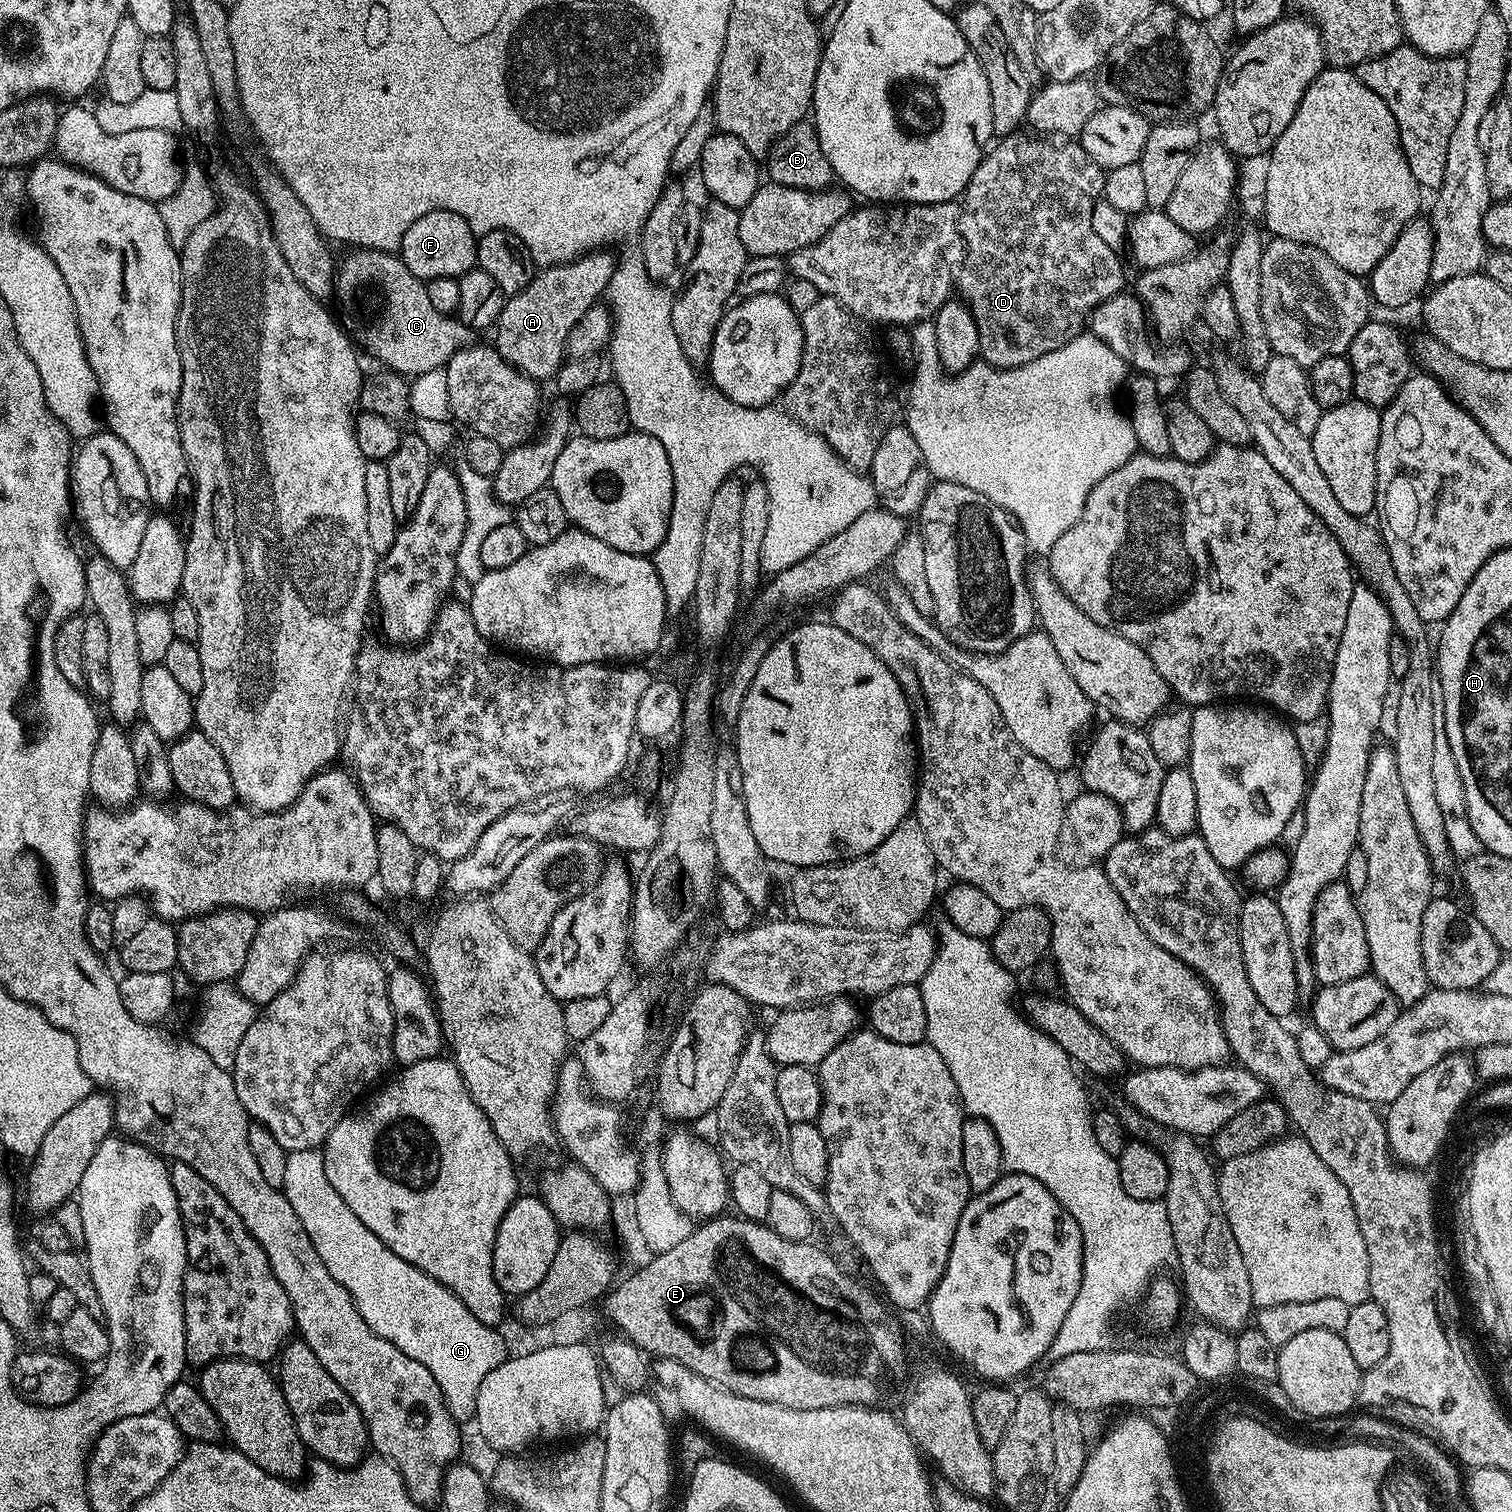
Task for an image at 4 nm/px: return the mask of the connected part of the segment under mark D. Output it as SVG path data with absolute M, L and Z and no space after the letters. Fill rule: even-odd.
M1013 134L1003 137L985 155L978 170L974 170L959 201L960 233L964 239L964 269L958 276L958 296L974 314L974 322L978 322L980 356L983 363L989 364L991 368L1017 368L1026 362L1034 362L1034 358L1042 358L1042 354L1050 354L1050 350L1058 350L1058 346L1066 346L1066 342L1085 331L1086 321L1095 308L1126 288L1124 268L1116 257L1119 256L1117 249L1106 246L1106 242L1102 242L1102 238L1098 238L1098 233L1094 230L1092 211L1104 191L1105 169L1100 168L1098 162L1094 162L1094 158L1090 158L1090 154L1086 154L1086 150L1078 142L1053 142L1039 135L1024 135Z

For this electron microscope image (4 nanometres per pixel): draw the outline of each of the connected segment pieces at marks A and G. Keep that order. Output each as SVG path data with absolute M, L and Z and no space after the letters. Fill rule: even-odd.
M608 250L585 252L584 255L577 256L575 260L569 260L566 264L553 264L550 268L537 271L523 290L507 297L504 308L494 325L496 353L506 363L513 364L519 372L529 376L531 380L537 382L551 381L566 359L570 330L574 330L574 326L578 326L580 319L591 308L597 307L599 300L596 299L599 296L601 299L607 293L610 278L618 266L617 257L612 257L610 253L611 251Z
M320 1148L289 1152L286 1158L286 1178L284 1179L282 1191L284 1197L290 1202L290 1206L294 1206L294 1214L298 1214L298 1222L302 1222L302 1227L306 1229L306 1234L310 1234L310 1242L314 1242L314 1250L318 1250L318 1258L322 1262L322 1266L326 1266L326 1270L330 1270L330 1274L337 1282L342 1282L342 1286L350 1294L358 1314L362 1314L366 1326L370 1326L370 1330L374 1334L386 1338L386 1342L394 1342L394 1346L398 1346L398 1350L402 1350L402 1354L414 1358L414 1362L422 1362L422 1366L426 1366L426 1370L430 1370L430 1374L434 1374L434 1382L438 1382L438 1386L444 1395L446 1406L453 1418L457 1422L471 1421L476 1414L478 1386L482 1386L482 1381L486 1379L486 1374L490 1374L490 1370L494 1370L494 1366L502 1366L502 1362L507 1360L510 1355L510 1349L504 1345L504 1336L500 1333L500 1330L478 1322L478 1318L474 1318L474 1314L470 1314L470 1310L466 1310L463 1302L450 1289L442 1286L442 1282L430 1278L430 1274L418 1270L418 1266L410 1266L410 1262L398 1258L398 1254L394 1254L394 1250L390 1250L390 1246L386 1246L386 1242L382 1242L382 1238L378 1238L378 1234L374 1234L374 1230L370 1230L370 1226L366 1226L366 1222L362 1222L362 1218L358 1218L358 1214L354 1214L354 1210L350 1210L350 1206L346 1206L346 1202L342 1202L342 1194L338 1194L338 1190L334 1190L334 1185L330 1182L330 1178L326 1178L326 1162L324 1161L324 1153Z

